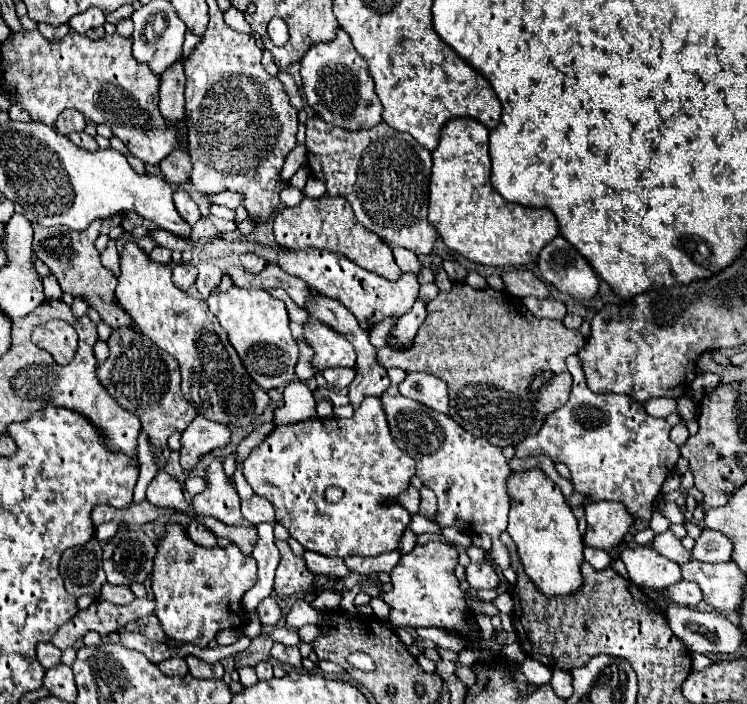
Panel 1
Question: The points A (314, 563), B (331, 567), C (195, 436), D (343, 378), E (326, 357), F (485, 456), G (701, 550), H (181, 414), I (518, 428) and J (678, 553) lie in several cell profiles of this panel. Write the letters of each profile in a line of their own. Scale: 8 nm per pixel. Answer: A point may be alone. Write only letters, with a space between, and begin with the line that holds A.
A B
C
D
E
F
G
H
I
J

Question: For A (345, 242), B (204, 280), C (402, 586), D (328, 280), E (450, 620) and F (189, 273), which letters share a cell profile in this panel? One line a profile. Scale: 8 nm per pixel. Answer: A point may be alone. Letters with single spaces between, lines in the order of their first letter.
A
B
C E
D
F

